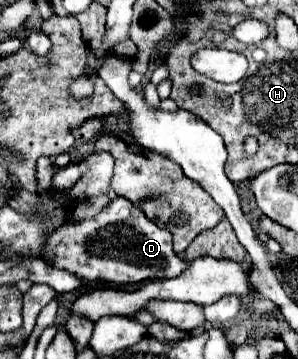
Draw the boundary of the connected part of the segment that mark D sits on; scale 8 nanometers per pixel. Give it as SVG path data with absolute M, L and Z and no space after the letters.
M125 198L111 200L107 210L103 210L99 216L91 220L81 220L75 224L69 222L57 228L49 236L43 248L43 256L49 256L53 266L75 272L83 282L103 280L103 282L115 282L115 284L137 284L143 280L167 280L167 278L181 276L187 268L187 262L181 260L173 251L171 233L167 229L159 228L137 206L133 206Z

